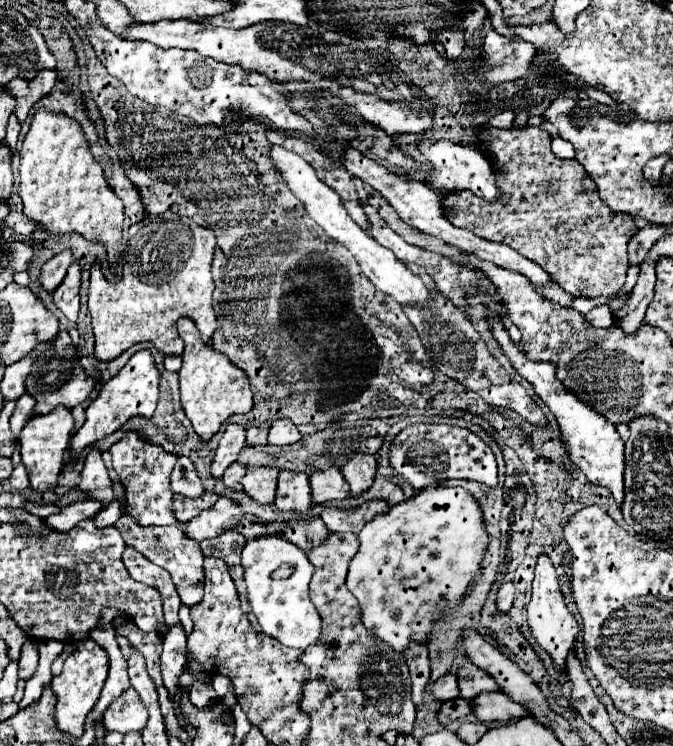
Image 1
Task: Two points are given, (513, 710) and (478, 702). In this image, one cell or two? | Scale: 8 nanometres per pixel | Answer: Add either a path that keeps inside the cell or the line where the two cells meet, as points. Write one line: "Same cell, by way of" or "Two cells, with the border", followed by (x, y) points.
Same cell, by way of (489, 704)

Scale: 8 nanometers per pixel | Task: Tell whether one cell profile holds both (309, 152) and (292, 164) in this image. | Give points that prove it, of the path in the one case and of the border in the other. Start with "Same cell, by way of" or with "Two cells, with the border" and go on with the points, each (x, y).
Two cells, with the border (273, 145), (279, 145), (287, 150), (292, 150), (301, 158), (304, 158), (315, 169), (317, 178), (327, 184), (327, 186), (330, 186)

